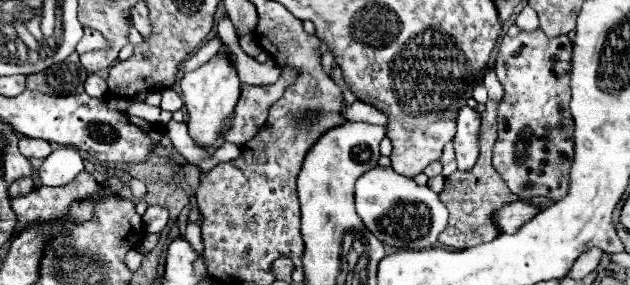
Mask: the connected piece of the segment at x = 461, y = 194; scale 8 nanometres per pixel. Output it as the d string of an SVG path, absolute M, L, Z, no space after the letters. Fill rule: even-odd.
M488 68L486 76L484 76L484 86L488 90L488 102L486 102L486 110L482 112L480 158L478 158L478 162L476 162L476 166L472 170L450 174L446 178L444 190L440 192L440 200L450 210L450 220L448 220L448 226L444 228L444 232L438 236L438 242L444 244L444 246L450 246L450 248L456 248L456 250L464 250L464 248L494 240L498 236L498 230L494 228L494 224L490 224L490 212L494 212L494 208L500 208L506 202L518 200L506 188L506 182L502 180L502 176L492 166L492 150L494 150L494 144L498 140L496 114L498 114L498 104L502 102L502 96L504 96L504 88L498 82L492 68Z

